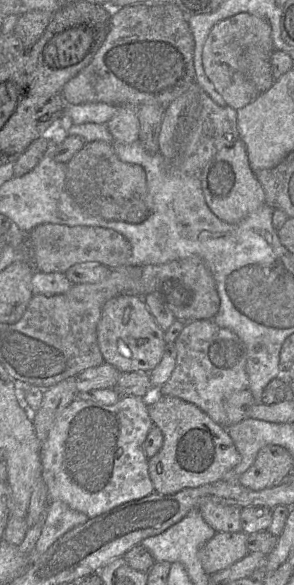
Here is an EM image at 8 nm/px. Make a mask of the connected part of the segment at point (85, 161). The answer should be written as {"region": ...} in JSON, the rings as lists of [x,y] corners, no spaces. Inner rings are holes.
{"region":[[[103,141],[85,143],[67,163],[66,189],[81,208],[106,220],[138,224],[145,221],[151,213],[144,169],[139,165],[121,161],[112,145]]]}

